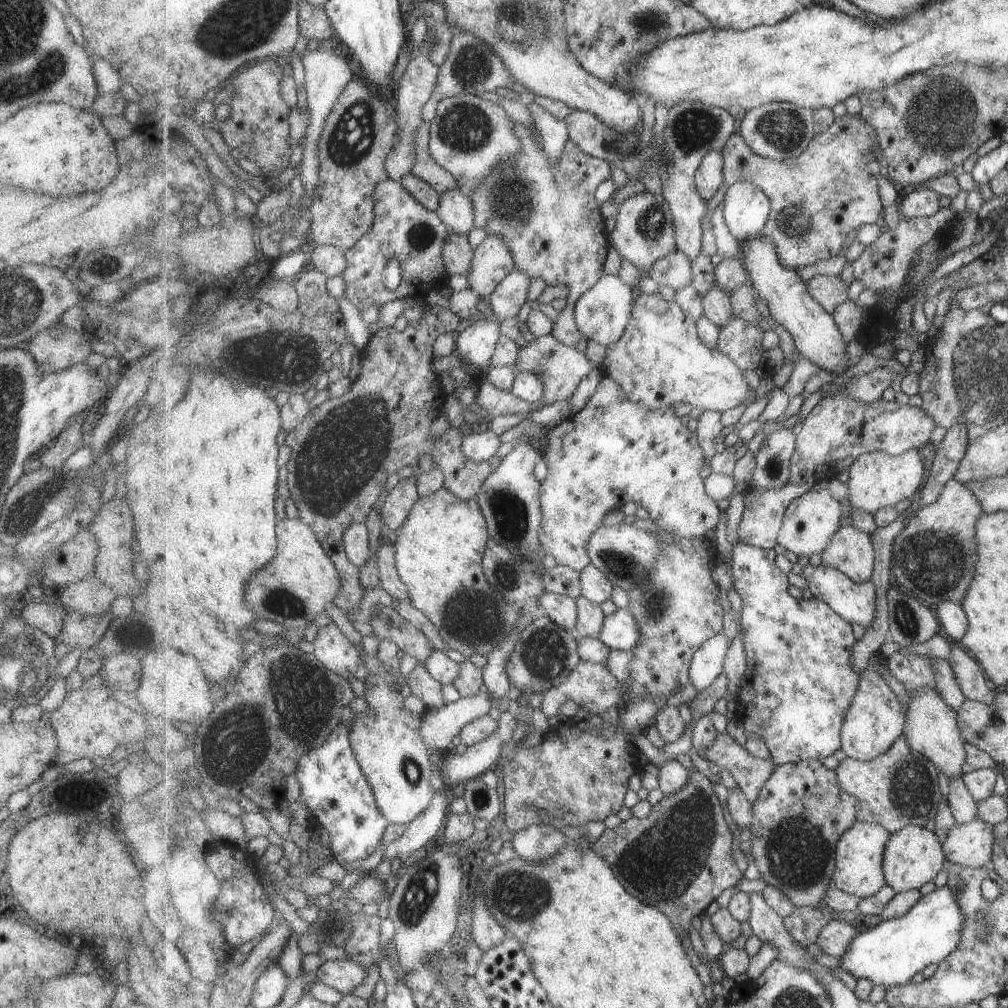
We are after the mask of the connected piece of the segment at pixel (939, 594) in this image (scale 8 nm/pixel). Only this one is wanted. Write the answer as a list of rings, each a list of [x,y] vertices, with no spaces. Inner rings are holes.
[[[953,477],[940,497],[933,504],[921,508],[895,538],[894,584],[934,608],[943,601],[961,602],[978,558],[975,524],[981,513],[976,496],[965,483]]]

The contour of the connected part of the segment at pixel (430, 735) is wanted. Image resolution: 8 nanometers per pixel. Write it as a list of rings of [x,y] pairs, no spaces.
[[[485,687],[472,697],[460,697],[453,703],[441,706],[437,712],[423,717],[420,728],[422,739],[430,748],[439,748],[444,754],[451,751],[455,736],[475,719],[487,715],[497,701]]]

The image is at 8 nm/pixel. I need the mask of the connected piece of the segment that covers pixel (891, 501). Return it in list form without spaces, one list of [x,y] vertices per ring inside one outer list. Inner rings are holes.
[[[909,449],[902,455],[891,456],[885,451],[862,454],[849,468],[847,501],[852,507],[875,514],[885,507],[900,507],[919,490],[923,484],[925,464],[918,449]]]

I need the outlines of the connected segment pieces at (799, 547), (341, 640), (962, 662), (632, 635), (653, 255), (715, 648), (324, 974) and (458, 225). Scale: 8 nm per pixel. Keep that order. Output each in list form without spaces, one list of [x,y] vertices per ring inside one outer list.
[[[813,490],[802,494],[791,501],[784,516],[778,542],[797,555],[813,556],[819,552],[825,552],[832,536],[841,528],[841,516],[843,516],[843,501],[835,500],[827,490]]]
[[[335,623],[318,631],[314,641],[315,653],[334,673],[346,679],[353,679],[362,661],[362,650],[337,628]]]
[[[951,643],[950,660],[965,698],[980,703],[990,703],[994,693],[987,688],[987,679],[980,664],[969,658],[959,643]]]
[[[627,608],[606,615],[599,638],[612,651],[631,651],[640,644],[641,629],[636,616]]]
[[[644,189],[625,199],[615,216],[615,227],[609,233],[609,241],[621,257],[639,270],[641,276],[649,276],[656,260],[677,249],[674,214],[663,192],[652,194]]]
[[[721,631],[713,639],[704,642],[694,654],[690,668],[690,684],[697,692],[711,686],[723,672],[730,642],[728,636]]]
[[[349,957],[344,960],[335,959],[325,961],[315,972],[314,978],[344,995],[349,995],[365,982],[367,969]]]
[[[461,189],[442,194],[436,211],[455,233],[467,235],[475,227],[474,202]]]

